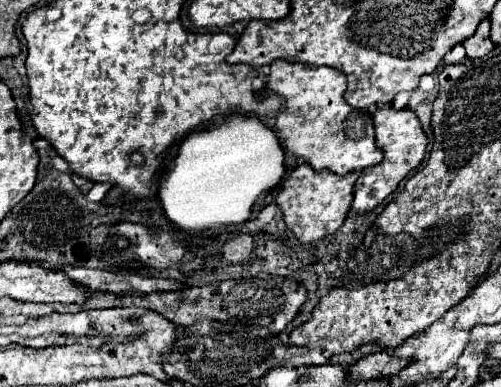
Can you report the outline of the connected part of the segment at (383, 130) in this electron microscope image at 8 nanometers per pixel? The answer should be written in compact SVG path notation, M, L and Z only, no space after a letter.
M380 108L374 114L374 132L376 132L376 146L384 152L384 160L376 166L364 168L360 174L360 180L356 182L354 190L354 202L350 212L352 214L366 214L372 212L380 202L390 196L398 184L410 174L410 170L418 168L418 164L424 158L426 152L426 134L416 118L416 114L408 108L404 110L394 110L394 108Z

